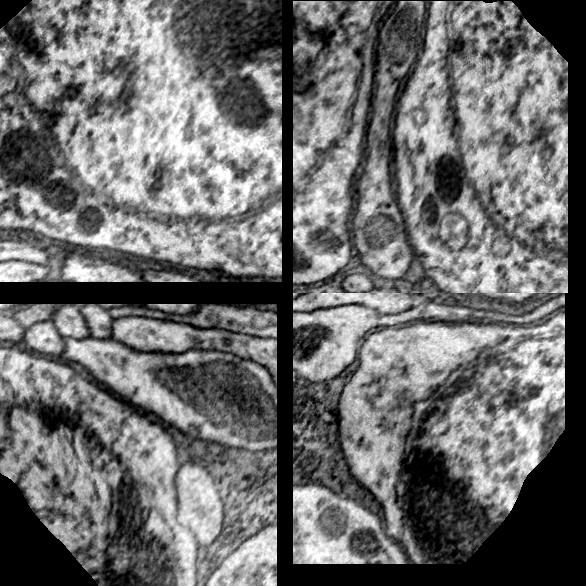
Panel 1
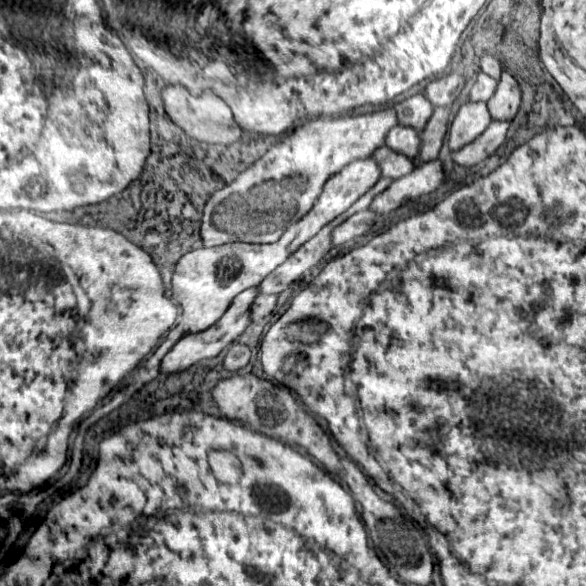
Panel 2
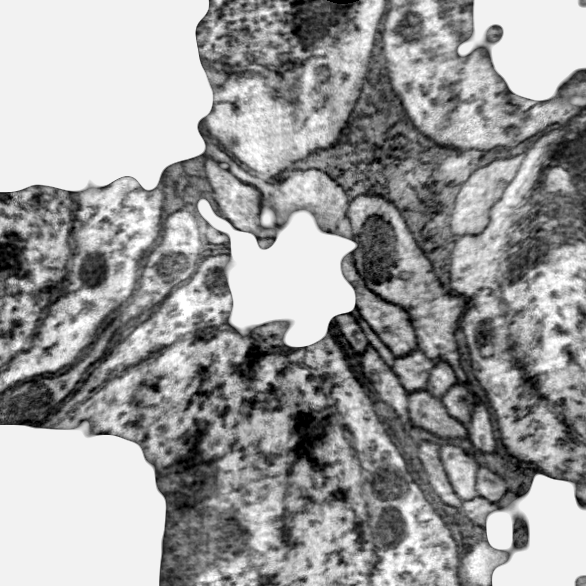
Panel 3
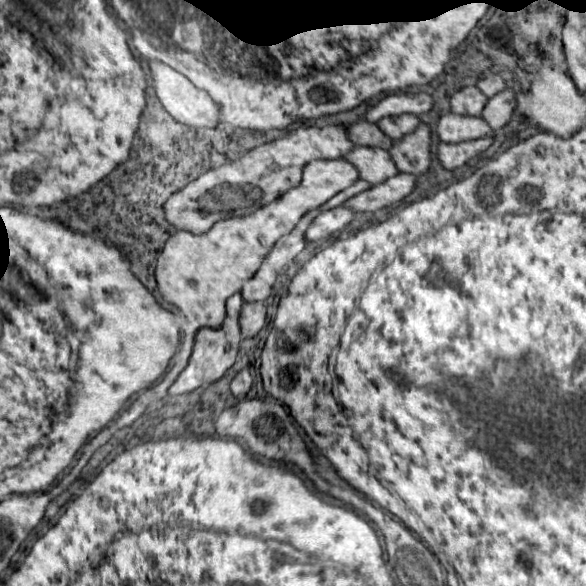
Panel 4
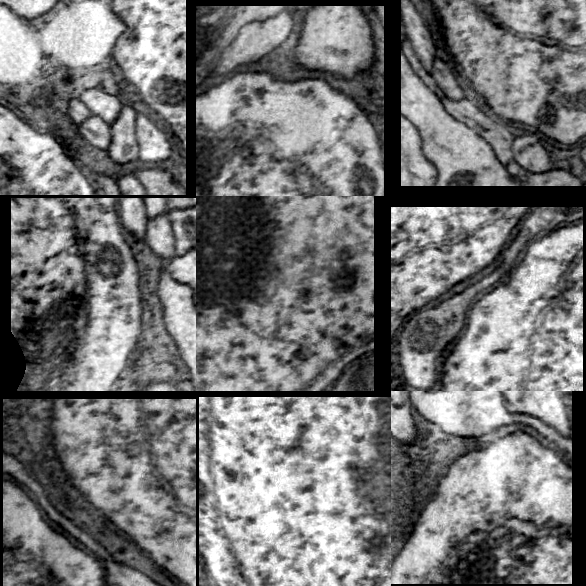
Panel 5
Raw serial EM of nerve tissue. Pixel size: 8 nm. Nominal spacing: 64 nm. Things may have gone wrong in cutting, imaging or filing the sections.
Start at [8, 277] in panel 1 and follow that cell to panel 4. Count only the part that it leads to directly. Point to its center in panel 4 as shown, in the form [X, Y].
[455, 128]

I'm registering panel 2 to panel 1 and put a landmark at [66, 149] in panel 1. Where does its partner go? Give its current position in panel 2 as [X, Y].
[537, 249]

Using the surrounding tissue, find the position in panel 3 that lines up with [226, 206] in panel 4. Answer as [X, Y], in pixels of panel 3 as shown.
[369, 245]

